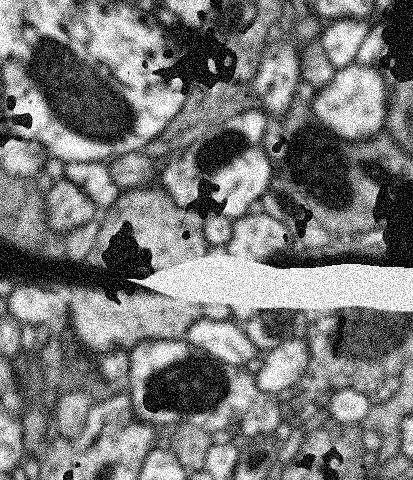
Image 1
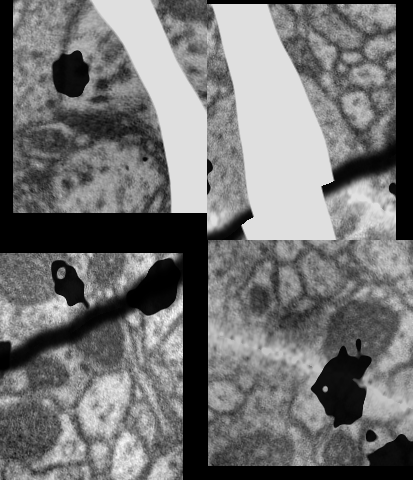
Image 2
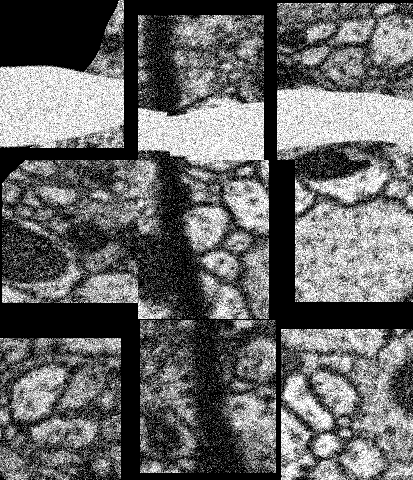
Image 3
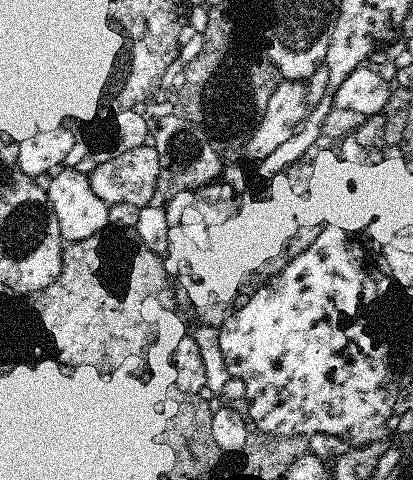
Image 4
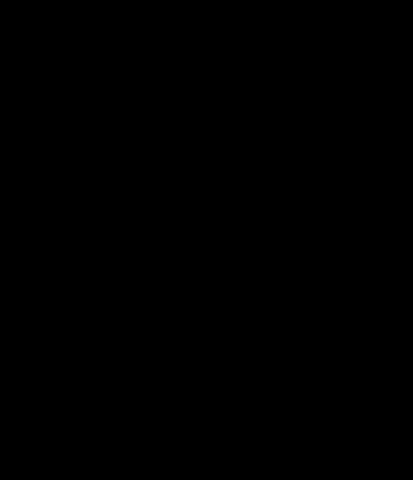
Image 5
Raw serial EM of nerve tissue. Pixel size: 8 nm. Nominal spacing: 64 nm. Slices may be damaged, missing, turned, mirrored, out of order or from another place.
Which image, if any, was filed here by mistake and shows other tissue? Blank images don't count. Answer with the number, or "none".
none

